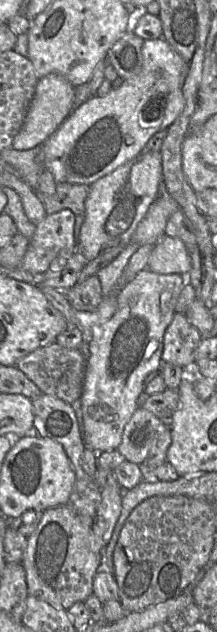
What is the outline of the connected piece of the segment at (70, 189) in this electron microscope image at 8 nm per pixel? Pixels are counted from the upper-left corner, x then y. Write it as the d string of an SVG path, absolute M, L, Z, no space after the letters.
M56 182L56 190L55 193L52 195L47 195L43 196L43 205L45 208L45 211L47 215L57 213L63 209L69 209L71 210L75 216L83 216L83 221L84 221L84 216L85 216L85 201L88 196L89 190L88 190L87 185L82 185L82 184L70 184L70 183L57 183Z

